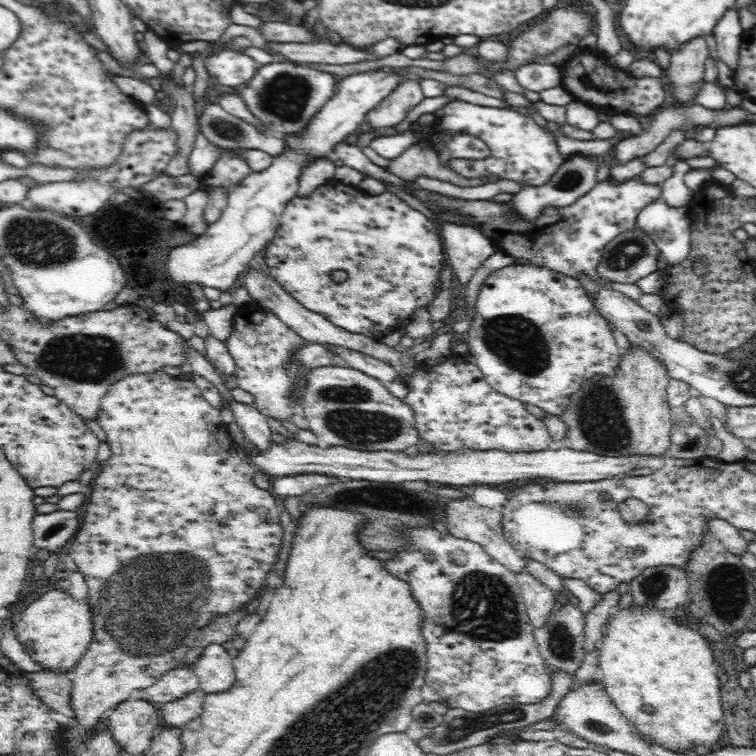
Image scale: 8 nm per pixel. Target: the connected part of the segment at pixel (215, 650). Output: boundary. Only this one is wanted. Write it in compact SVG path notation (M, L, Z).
M222 643L206 645L191 667L200 678L201 689L205 690L206 694L224 693L228 688L232 688L235 682L233 660Z

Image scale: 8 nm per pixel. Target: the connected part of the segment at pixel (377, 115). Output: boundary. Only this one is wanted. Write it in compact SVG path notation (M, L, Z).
M418 82L397 84L396 90L386 96L380 104L373 108L365 118L367 124L378 131L380 128L400 124L410 110L424 100L422 89Z

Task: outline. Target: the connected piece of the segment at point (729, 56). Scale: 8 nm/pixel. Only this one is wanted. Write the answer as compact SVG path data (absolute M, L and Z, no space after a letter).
M730 8L724 18L718 20L712 34L716 41L715 57L726 63L730 70L736 70L740 52L747 47L742 44L749 38L749 33L740 24L735 8Z

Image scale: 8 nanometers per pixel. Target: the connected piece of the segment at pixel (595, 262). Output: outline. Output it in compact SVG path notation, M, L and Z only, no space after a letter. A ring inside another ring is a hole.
M604 182L604 184L597 184L596 188L593 188L592 191L589 192L589 194L586 194L584 198L578 199L576 203L573 204L572 207L564 207L564 208L548 208L540 214L541 218L538 218L534 223L524 223L524 219L517 220L516 223L510 223L508 222L508 214L512 212L512 204L510 202L506 204L495 204L492 202L492 200L488 201L480 201L480 202L470 202L465 200L460 200L459 202L456 202L456 200L450 200L446 199L445 196L436 194L436 192L410 192L410 194L413 194L413 196L418 197L422 202L433 202L434 205L441 206L441 208L444 209L456 209L457 213L465 214L466 217L469 218L469 222L473 222L472 228L477 228L478 230L482 230L488 238L492 239L492 241L496 241L496 246L498 250L501 252L507 253L509 255L512 255L514 257L517 257L518 260L520 258L524 258L526 260L530 260L530 263L532 265L536 266L546 266L547 268L550 268L551 270L564 273L565 275L576 277L580 273L586 273L590 276L593 276L596 280L601 281L606 288L609 288L611 286L610 282L603 282L601 278L598 277L598 273L596 271L596 268L599 266L599 262L601 260L601 256L603 254L603 249L605 246L614 238L617 238L620 234L632 231L635 228L635 223L637 218L639 217L640 210L643 210L646 206L648 206L648 202L654 202L656 198L661 197L661 188L658 186L650 186L647 183L642 182L628 182L628 184L624 184L624 186L616 186L614 182Z

